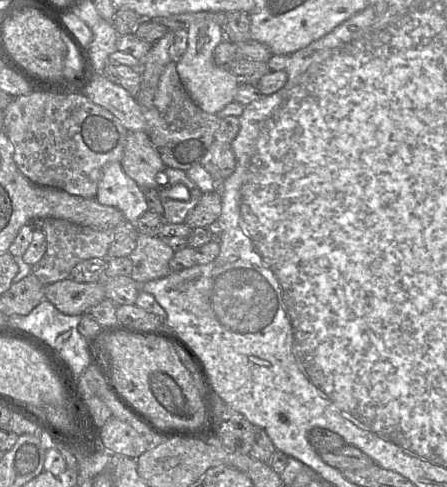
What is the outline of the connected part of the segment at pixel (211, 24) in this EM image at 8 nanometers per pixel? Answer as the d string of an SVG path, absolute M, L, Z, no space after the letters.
M213 19L193 22L187 27L188 45L177 61L177 71L192 100L205 112L218 114L234 101L239 82L227 67L218 66L213 59L214 50L225 39L219 23Z

